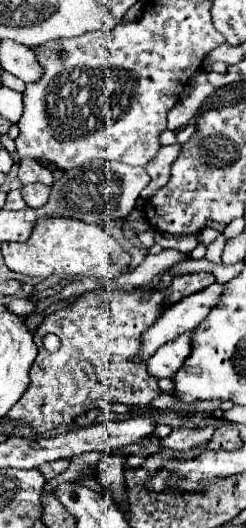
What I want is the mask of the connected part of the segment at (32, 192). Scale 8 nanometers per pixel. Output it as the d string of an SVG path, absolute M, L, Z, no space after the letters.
M34 183L34 185L24 185L22 187L22 197L26 201L28 207L42 207L48 203L50 197L50 187L42 185L42 183Z

